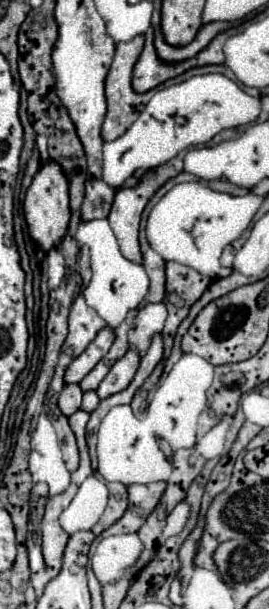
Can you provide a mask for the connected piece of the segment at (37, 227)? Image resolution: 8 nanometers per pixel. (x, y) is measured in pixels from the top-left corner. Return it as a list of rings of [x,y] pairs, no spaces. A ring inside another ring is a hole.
[[[54,160],[42,164],[42,168],[36,172],[36,176],[26,192],[26,198],[24,198],[24,216],[28,222],[30,236],[40,248],[50,250],[50,248],[58,246],[60,240],[64,238],[64,234],[68,230],[68,222],[70,222],[68,180],[66,180],[60,164],[56,164]]]

